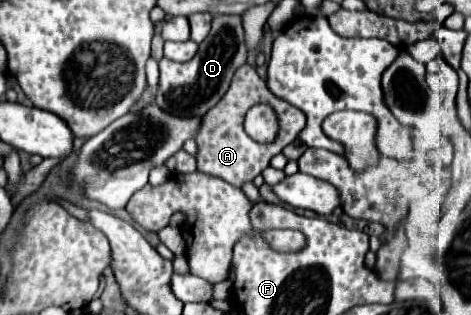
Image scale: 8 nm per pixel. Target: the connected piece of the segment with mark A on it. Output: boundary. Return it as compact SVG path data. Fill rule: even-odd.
M243 64L237 70L237 74L233 76L231 88L223 96L223 100L217 102L217 106L213 106L205 114L205 124L201 126L199 134L195 136L195 142L199 146L197 170L211 174L211 176L217 176L217 178L223 178L229 184L243 188L243 184L253 182L253 178L259 176L269 166L271 158L277 156L287 144L291 144L303 128L305 128L305 114L299 108L291 106L289 102L277 98L273 92L269 92L267 84L257 76L255 68L249 64ZM259 102L267 102L279 116L279 136L271 144L257 144L243 130L245 112Z

